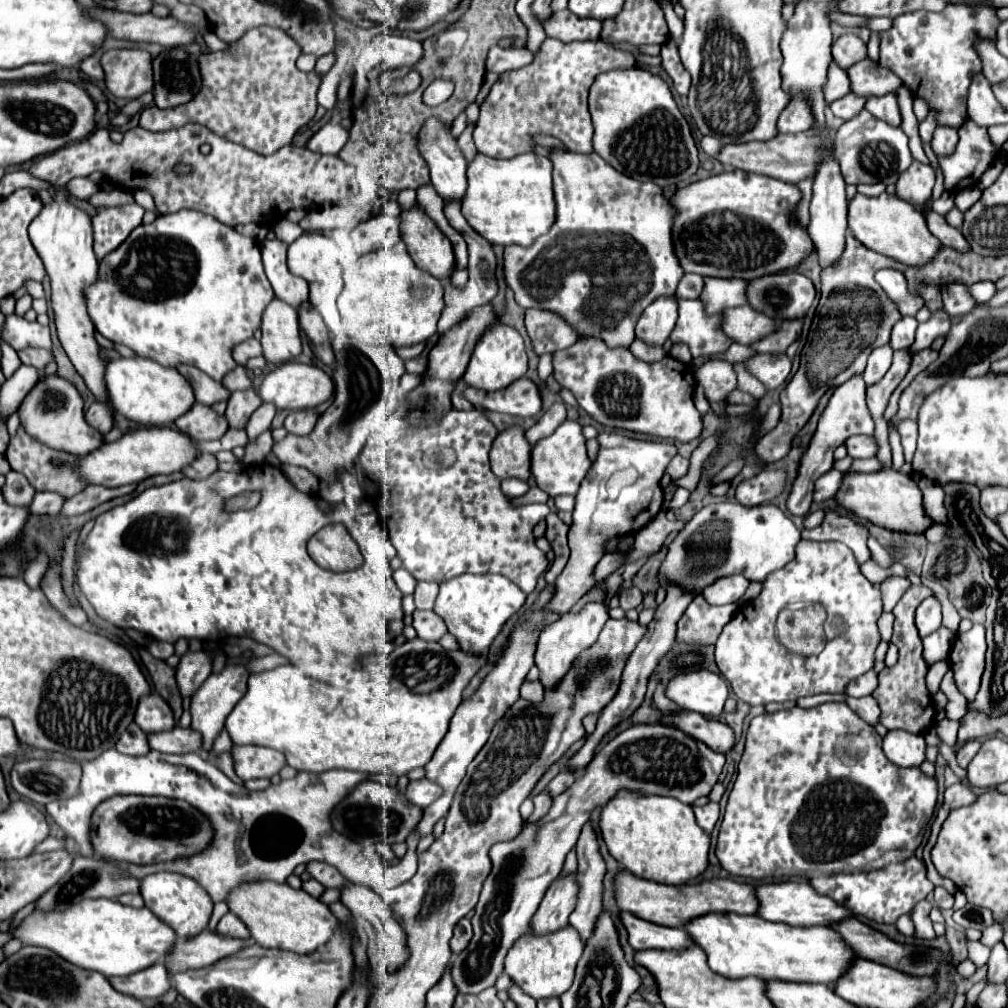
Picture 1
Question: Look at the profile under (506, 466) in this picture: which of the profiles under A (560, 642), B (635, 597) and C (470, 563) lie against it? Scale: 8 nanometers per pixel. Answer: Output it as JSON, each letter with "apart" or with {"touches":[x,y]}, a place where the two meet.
{"A":"apart","B":"apart","C":{"touches":[489,458]}}

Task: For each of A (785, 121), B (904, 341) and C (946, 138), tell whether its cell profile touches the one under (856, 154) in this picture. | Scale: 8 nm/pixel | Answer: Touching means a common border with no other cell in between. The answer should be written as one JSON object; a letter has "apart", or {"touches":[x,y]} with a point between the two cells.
{"A":"apart","B":"apart","C":"apart"}

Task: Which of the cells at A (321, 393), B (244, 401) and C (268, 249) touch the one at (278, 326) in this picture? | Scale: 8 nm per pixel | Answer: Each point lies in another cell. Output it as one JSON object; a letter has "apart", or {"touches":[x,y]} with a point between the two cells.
{"A":{"touches":[286,361]},"B":"apart","C":{"touches":[285,302]}}

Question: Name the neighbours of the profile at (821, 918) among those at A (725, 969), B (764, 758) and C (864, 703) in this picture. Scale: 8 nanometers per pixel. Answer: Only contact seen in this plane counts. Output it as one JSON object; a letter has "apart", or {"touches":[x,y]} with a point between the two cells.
{"A":{"touches":[793,925]},"B":{"touches":[783,878]},"C":"apart"}

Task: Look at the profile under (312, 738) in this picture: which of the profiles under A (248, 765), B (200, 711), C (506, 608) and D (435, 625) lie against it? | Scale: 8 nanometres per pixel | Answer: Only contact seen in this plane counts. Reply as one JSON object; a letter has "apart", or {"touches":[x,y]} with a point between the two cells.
{"A":{"touches":[264,746]},"B":{"touches":[238,701]},"C":{"touches":[471,653]},"D":{"touches":[427,640]}}

